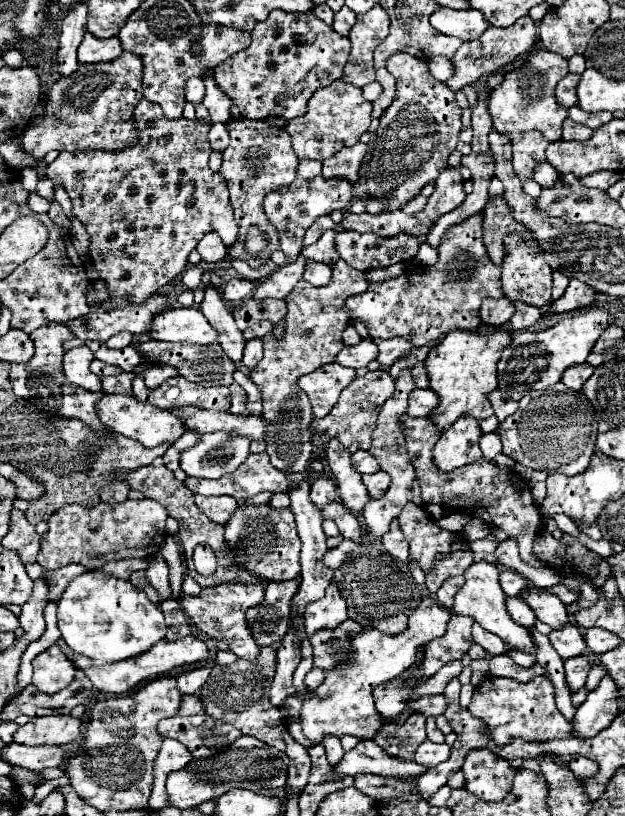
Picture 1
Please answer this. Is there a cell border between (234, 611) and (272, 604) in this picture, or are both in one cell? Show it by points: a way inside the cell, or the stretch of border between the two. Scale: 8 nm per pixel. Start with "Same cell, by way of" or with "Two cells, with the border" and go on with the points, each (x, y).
Two cells, with the border (254, 607), (256, 606), (256, 604), (260, 604), (260, 602), (263, 600), (265, 590), (264, 586)

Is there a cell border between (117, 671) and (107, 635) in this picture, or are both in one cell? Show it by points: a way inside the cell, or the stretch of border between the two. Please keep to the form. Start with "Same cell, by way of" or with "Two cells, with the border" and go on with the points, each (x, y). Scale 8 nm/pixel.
Two cells, with the border (61, 639), (74, 652), (96, 660), (105, 660), (109, 663), (135, 659), (135, 657), (147, 652), (154, 644), (165, 639)

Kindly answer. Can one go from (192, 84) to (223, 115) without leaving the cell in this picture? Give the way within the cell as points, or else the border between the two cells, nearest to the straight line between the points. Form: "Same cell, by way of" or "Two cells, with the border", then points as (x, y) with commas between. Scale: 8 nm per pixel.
Two cells, with the border (201, 103), (205, 96), (205, 86), (202, 77)

